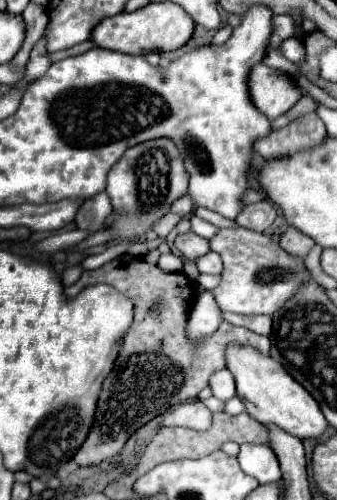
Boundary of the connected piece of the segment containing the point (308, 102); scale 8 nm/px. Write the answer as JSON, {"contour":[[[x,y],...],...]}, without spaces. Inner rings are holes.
{"contour":[[[305,95],[305,97],[303,97],[297,105],[293,105],[285,115],[277,117],[277,119],[273,121],[273,127],[279,129],[279,127],[283,127],[283,125],[289,125],[293,119],[303,117],[303,115],[307,115],[307,113],[313,113],[315,109],[317,109],[317,101],[315,101],[311,95]]]}

